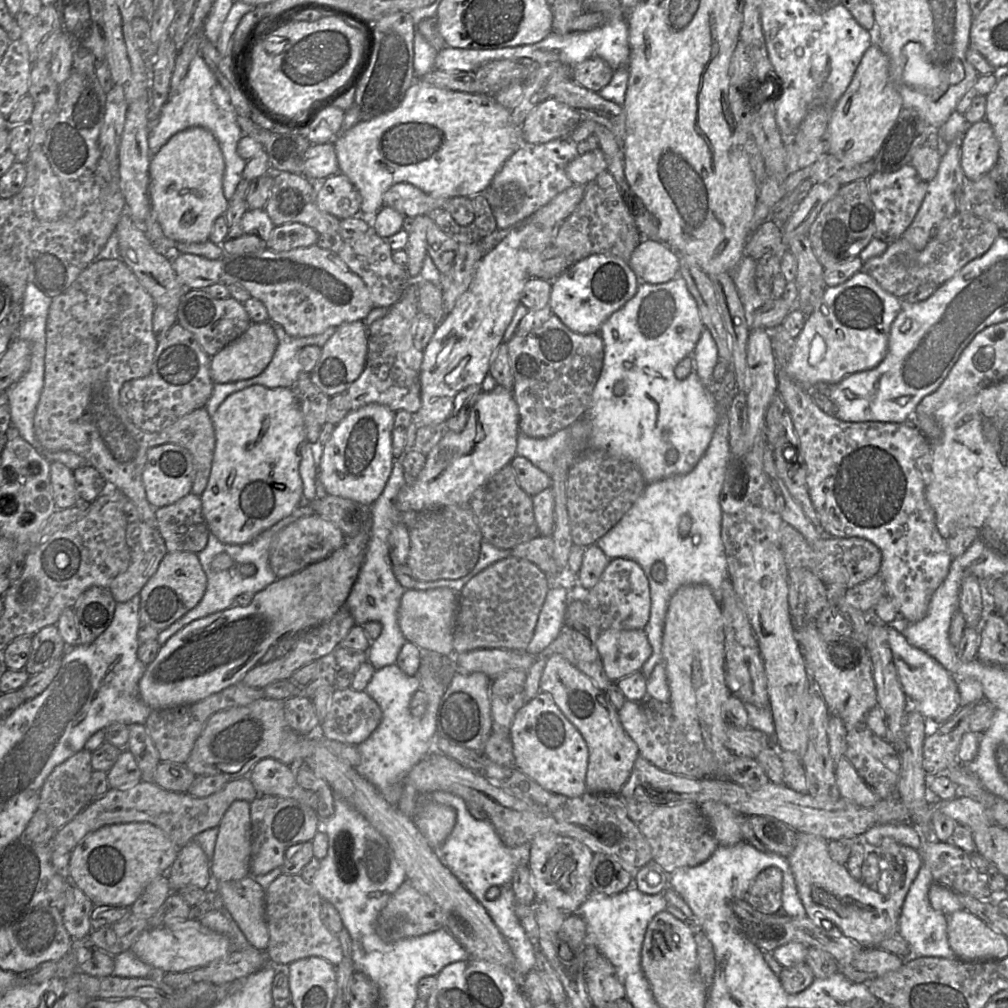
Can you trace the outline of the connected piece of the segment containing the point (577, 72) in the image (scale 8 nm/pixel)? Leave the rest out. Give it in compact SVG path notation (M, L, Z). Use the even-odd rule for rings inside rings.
M592 57L573 67L572 79L598 93L611 81L613 74L614 70L605 60Z

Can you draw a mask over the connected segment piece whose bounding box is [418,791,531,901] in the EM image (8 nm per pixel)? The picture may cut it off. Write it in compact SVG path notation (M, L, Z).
M436 791L430 795L420 795L418 800L422 803L433 801L455 809L456 823L454 828L443 844L435 850L437 850L437 855L442 863L469 893L477 894L476 897L479 897L480 900L491 901L486 898L486 892L490 887L511 887L517 868L527 865L529 862L531 843L517 847L506 846L492 824L474 818L465 801L454 794Z

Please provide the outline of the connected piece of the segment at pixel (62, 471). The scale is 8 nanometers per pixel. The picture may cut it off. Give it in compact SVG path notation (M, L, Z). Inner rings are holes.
M59 461L50 463L52 497L57 509L70 508L81 502L73 471Z

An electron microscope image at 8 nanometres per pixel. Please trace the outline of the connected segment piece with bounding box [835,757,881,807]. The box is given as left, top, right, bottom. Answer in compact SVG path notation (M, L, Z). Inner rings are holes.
M845 757L835 763L835 775L837 787L844 799L864 807L873 806L881 800Z

